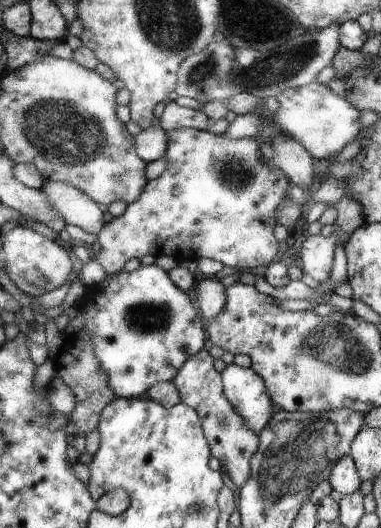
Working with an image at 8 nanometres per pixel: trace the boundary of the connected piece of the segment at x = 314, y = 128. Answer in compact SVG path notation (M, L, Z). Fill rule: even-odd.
M317 80L302 87L285 89L277 95L276 100L279 102L279 109L273 113L275 125L285 131L287 137L297 139L313 159L331 160L331 157L341 153L345 145L362 138L360 111Z

